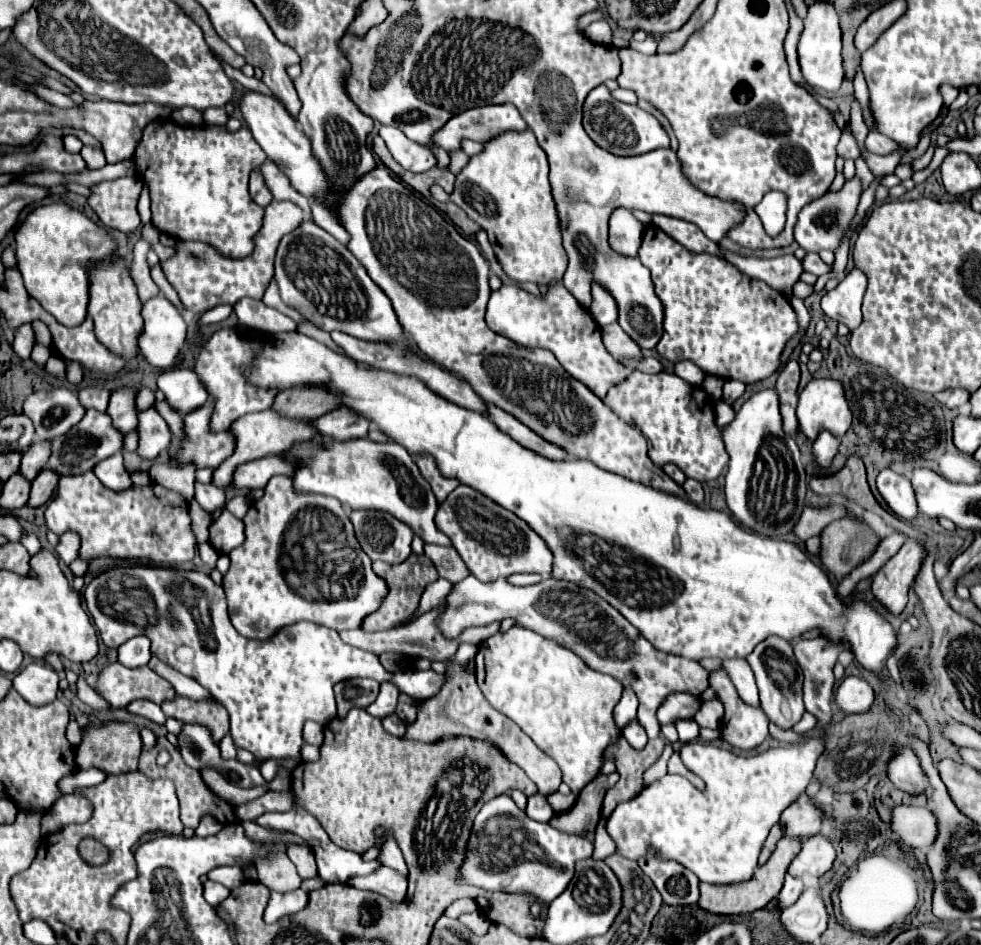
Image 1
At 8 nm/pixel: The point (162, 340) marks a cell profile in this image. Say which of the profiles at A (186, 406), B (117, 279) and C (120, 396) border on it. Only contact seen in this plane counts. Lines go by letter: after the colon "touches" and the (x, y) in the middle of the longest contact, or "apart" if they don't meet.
A: touches (170, 368)
B: touches (143, 327)
C: apart

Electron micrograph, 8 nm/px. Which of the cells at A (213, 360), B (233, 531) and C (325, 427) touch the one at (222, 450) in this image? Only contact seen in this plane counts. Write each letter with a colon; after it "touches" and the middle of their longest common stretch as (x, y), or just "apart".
A: touches (209, 421)
B: apart
C: apart

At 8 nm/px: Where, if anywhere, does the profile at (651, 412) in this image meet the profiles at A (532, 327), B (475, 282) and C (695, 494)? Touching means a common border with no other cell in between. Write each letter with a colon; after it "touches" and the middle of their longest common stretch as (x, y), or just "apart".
A: touches (616, 385)
B: touches (634, 427)
C: touches (697, 480)

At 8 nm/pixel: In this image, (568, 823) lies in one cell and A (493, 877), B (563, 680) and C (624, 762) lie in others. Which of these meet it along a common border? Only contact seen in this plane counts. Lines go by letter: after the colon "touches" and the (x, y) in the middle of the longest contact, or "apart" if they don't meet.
A: touches (568, 833)
B: touches (586, 784)
C: touches (606, 792)

